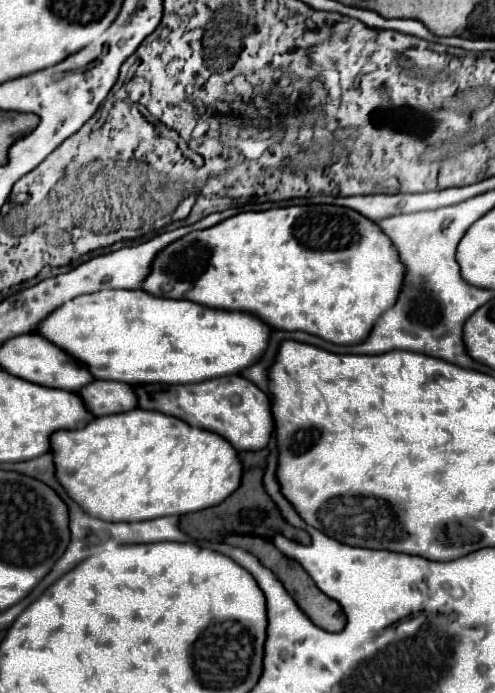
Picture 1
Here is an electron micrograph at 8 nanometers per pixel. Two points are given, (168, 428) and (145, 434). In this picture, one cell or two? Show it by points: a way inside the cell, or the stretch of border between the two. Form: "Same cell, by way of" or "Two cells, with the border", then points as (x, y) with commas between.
Same cell, by way of (156, 436)

